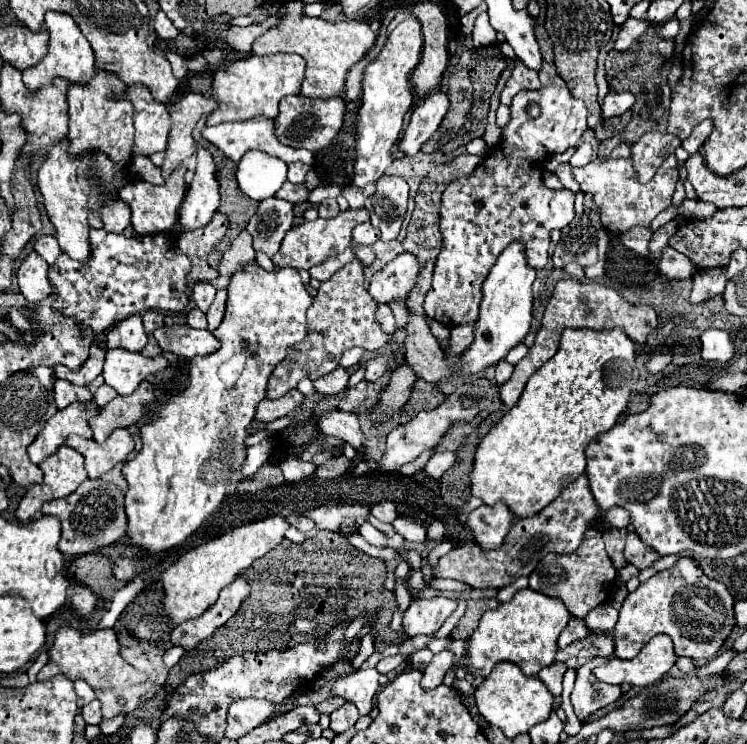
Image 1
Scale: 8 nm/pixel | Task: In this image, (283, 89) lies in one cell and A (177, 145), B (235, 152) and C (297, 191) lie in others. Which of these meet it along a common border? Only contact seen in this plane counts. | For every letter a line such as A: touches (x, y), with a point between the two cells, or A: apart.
A: touches (215, 107)
B: touches (239, 121)
C: apart

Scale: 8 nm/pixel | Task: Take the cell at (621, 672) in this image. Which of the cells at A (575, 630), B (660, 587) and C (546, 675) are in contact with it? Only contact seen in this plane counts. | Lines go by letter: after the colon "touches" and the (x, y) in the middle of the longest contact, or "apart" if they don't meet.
A: apart
B: touches (647, 643)
C: apart

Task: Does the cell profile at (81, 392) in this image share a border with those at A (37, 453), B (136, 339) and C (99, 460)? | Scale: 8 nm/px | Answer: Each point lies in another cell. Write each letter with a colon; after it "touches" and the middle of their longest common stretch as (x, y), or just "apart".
A: touches (72, 403)
B: apart
C: apart

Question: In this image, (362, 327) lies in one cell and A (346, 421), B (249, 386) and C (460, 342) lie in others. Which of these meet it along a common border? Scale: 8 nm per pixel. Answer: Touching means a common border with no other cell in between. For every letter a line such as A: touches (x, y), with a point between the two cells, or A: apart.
A: apart
B: touches (290, 348)
C: apart

